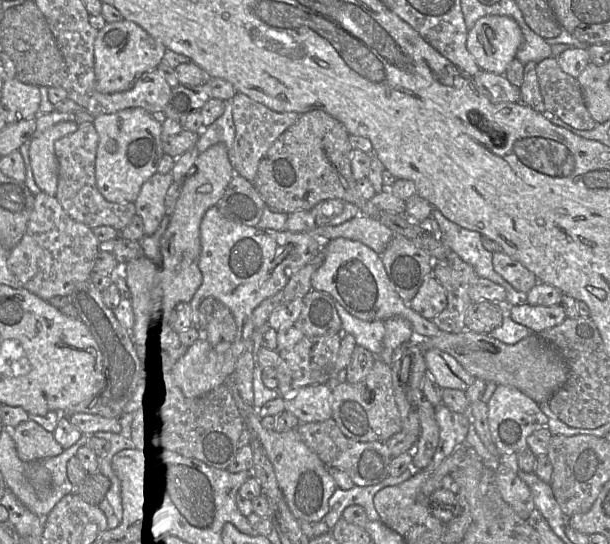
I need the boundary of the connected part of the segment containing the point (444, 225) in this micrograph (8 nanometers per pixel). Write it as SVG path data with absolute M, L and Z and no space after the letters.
M433 208L431 216L437 221L440 228L440 240L447 247L456 253L464 262L469 264L475 271L476 275L481 278L488 279L496 284L501 285L507 293L507 306L504 309L507 311L508 307L514 306L518 303L523 303L522 296L520 296L513 287L505 281L493 268L492 258L493 253L487 251L482 245L482 235L476 231L462 228L461 226L448 220L436 208Z

